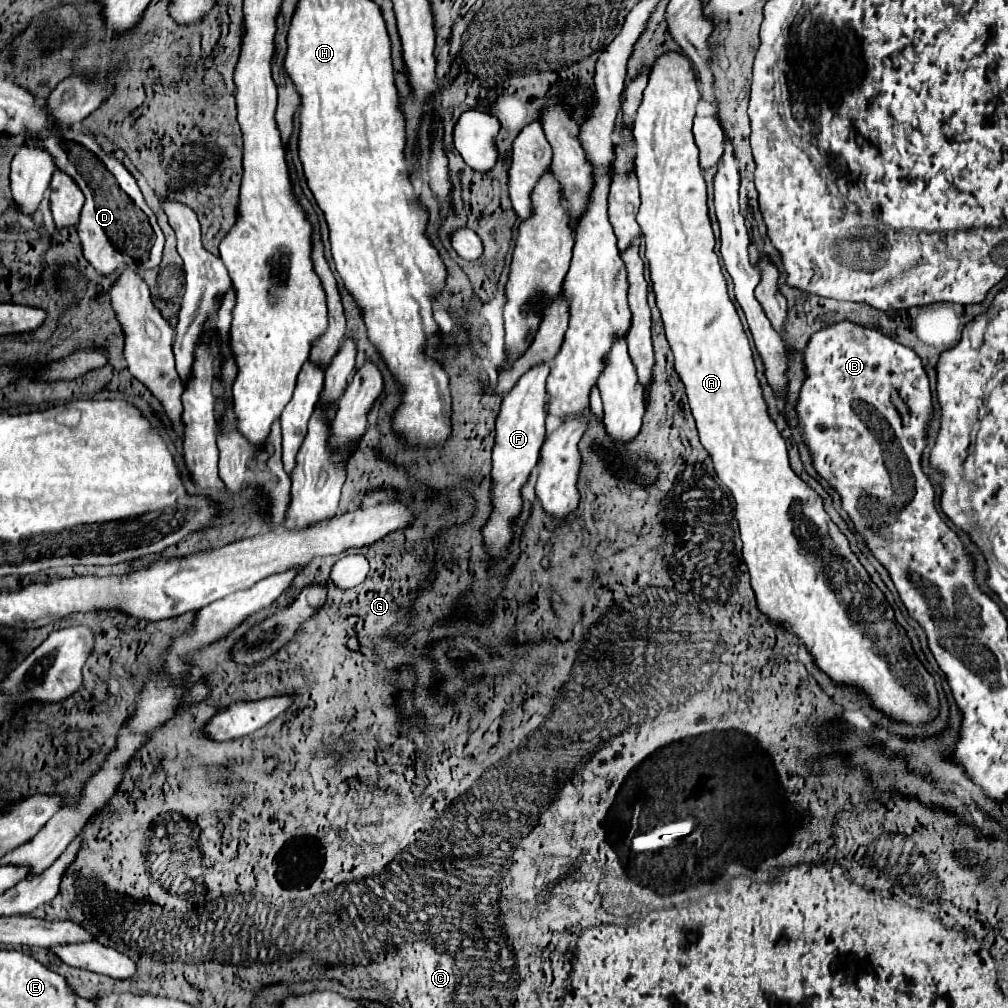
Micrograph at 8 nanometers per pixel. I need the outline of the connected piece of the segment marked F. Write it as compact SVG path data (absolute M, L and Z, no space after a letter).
M547 363L533 365L521 379L503 395L497 415L497 435L493 447L493 505L495 511L483 529L485 547L491 555L503 555L511 541L513 521L521 513L521 487L529 479L531 469L539 461L539 449L545 439L545 381L549 375Z

